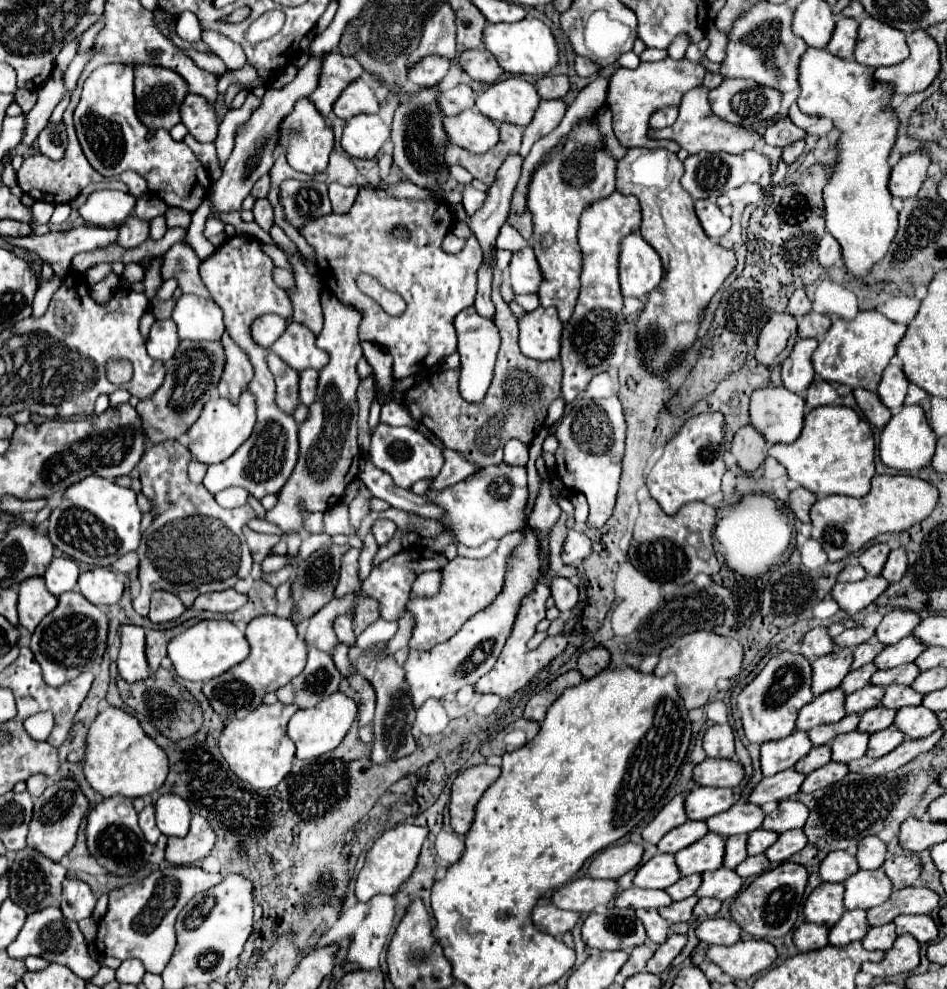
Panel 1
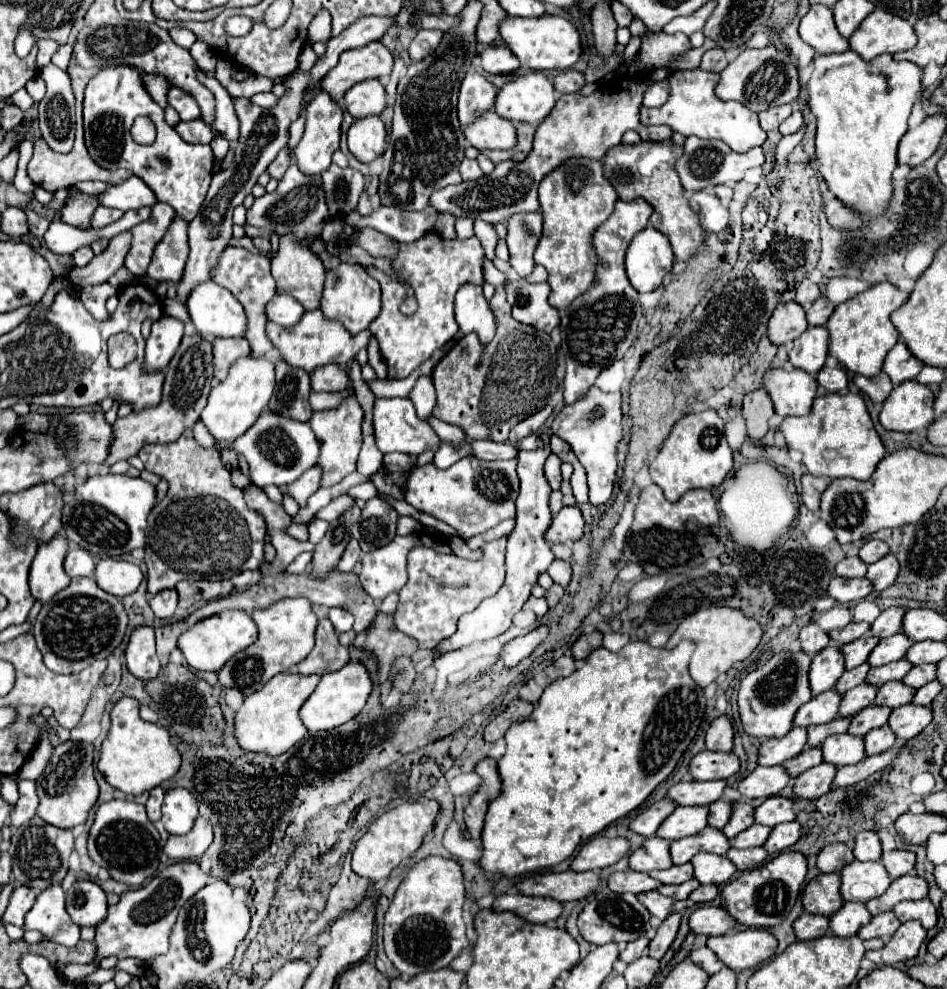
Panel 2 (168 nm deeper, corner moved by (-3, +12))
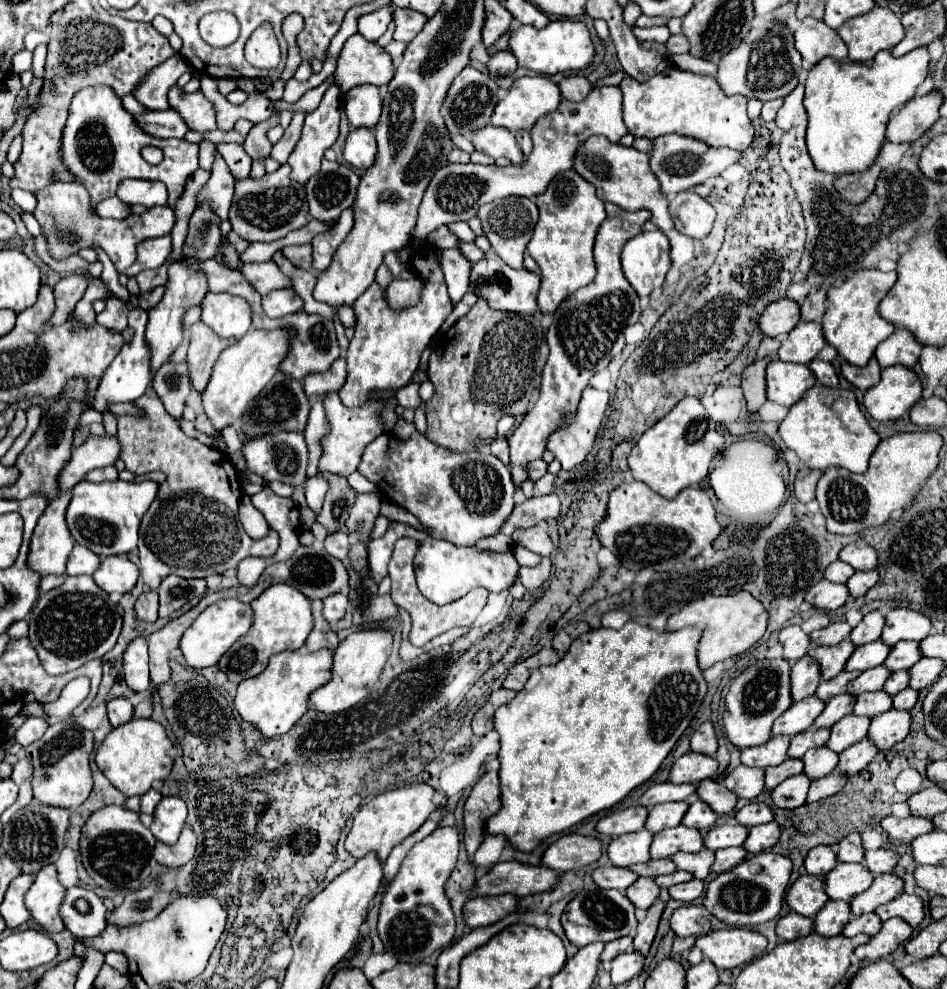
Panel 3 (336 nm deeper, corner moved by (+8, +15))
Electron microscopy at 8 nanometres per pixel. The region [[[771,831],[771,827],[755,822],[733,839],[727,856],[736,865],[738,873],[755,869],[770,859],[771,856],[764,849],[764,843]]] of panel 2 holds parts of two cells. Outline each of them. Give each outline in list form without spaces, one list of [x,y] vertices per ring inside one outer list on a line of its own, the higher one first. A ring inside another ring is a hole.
[[[755,822],[754,825],[748,827],[746,831],[738,834],[737,838],[733,839],[732,846],[737,847],[737,849],[751,849],[764,846],[771,831],[771,827]]]
[[[731,846],[727,856],[736,865],[738,873],[755,869],[765,864],[771,857],[764,846],[751,849],[737,849],[737,847]]]

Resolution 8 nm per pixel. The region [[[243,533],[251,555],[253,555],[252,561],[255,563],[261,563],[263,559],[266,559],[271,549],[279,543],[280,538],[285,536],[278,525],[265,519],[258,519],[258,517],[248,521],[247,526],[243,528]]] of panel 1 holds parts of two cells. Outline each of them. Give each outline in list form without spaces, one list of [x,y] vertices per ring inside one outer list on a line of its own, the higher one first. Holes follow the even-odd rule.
[[[258,517],[248,521],[247,526],[256,533],[272,534],[279,536],[280,538],[285,536],[285,533],[278,527],[278,525],[268,522],[265,519],[258,519]]]
[[[248,526],[243,528],[244,537],[246,537],[247,546],[251,555],[253,555],[252,561],[255,563],[261,563],[263,559],[266,559],[273,547],[279,543],[280,537],[275,535],[268,535],[263,533],[256,533],[249,529]]]

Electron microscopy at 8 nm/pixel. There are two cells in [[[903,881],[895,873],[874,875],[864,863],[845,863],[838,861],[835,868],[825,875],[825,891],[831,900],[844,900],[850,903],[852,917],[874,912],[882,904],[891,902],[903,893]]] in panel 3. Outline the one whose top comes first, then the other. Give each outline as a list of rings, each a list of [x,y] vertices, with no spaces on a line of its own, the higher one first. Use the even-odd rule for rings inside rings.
[[[838,861],[835,868],[825,875],[825,891],[831,900],[851,900],[865,892],[874,880],[874,874],[864,863]]]
[[[895,873],[874,875],[871,886],[851,900],[852,917],[874,912],[882,904],[891,902],[903,893],[903,881]]]

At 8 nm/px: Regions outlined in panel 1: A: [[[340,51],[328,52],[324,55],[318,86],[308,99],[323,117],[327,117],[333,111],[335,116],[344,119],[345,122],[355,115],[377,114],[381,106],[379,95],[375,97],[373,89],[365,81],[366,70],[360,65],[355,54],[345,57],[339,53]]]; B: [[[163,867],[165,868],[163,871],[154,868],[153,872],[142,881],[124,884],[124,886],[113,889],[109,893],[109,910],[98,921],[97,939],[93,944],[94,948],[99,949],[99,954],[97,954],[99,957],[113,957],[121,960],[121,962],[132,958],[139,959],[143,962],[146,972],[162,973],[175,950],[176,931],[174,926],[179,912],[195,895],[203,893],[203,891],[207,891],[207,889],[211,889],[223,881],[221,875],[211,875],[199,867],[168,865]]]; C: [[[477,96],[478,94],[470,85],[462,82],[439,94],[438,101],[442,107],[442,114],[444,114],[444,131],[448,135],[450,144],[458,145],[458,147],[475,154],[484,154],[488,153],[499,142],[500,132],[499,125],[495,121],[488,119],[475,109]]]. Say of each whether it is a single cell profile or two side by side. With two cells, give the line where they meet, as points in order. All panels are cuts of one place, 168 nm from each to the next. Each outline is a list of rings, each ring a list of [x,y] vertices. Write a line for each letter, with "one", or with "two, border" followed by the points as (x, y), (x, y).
A: two, border (364, 77), (353, 80), (341, 92), (334, 101), (332, 110)
B: one
C: two, border (474, 109), (463, 110), (454, 116), (444, 116)

